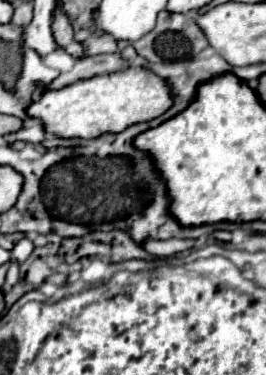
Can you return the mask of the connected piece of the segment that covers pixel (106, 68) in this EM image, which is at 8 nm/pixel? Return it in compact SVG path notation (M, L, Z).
M120 53L112 55L92 55L86 59L78 59L74 67L66 73L60 73L54 81L50 81L46 87L68 87L70 83L76 83L78 79L92 79L96 75L106 75L114 73L122 67L122 57Z

